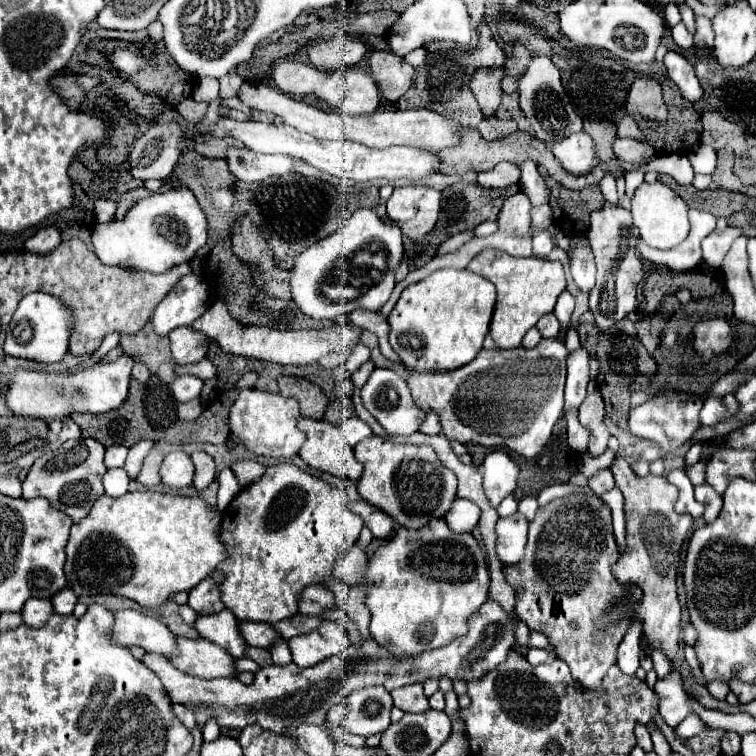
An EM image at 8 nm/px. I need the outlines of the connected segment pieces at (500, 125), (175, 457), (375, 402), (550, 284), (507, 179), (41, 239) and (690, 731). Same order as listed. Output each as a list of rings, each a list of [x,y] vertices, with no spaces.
[[[496,117],[484,119],[478,126],[481,136],[487,141],[493,141],[518,130],[514,120],[503,121]]]
[[[172,451],[164,457],[160,467],[160,483],[168,489],[184,489],[194,481],[194,463],[184,451]]]
[[[374,369],[366,385],[362,387],[362,403],[374,415],[374,419],[386,429],[388,435],[412,435],[418,431],[424,413],[416,407],[406,381],[392,369]]]
[[[484,249],[480,255],[476,255],[470,261],[468,271],[474,271],[476,275],[486,277],[496,287],[496,307],[490,321],[490,337],[494,339],[496,347],[500,349],[512,349],[520,347],[522,337],[530,327],[538,323],[538,319],[554,309],[554,303],[558,295],[566,289],[566,277],[560,261],[546,261],[546,259],[520,259],[512,257],[504,251],[496,249]]]
[[[498,163],[492,171],[478,173],[478,183],[488,189],[502,189],[506,185],[514,185],[520,179],[518,165],[514,163]]]
[[[46,227],[46,229],[40,229],[38,233],[34,233],[32,237],[28,237],[24,243],[24,249],[30,253],[36,253],[36,255],[46,255],[46,253],[54,251],[60,245],[60,241],[62,239],[60,239],[58,229]]]
[[[688,715],[688,717],[674,729],[674,733],[676,733],[680,739],[688,739],[688,737],[706,733],[706,727],[708,727],[708,725],[706,725],[702,719],[698,719],[698,715]]]

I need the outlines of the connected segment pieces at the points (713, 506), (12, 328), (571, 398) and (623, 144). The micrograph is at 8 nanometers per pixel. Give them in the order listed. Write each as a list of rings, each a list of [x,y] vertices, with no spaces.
[[[700,485],[700,487],[696,487],[696,499],[706,507],[704,521],[712,523],[720,515],[722,495],[718,495],[710,485]]]
[[[42,291],[28,293],[20,301],[20,305],[8,325],[4,353],[14,355],[14,357],[36,359],[42,363],[56,363],[68,351],[68,333],[70,333],[72,323],[74,323],[72,315],[68,313],[66,307],[62,307],[62,303],[56,297],[42,293]]]
[[[584,347],[570,351],[566,357],[568,377],[566,377],[566,407],[576,409],[586,397],[586,385],[590,381],[590,355]]]
[[[616,139],[614,141],[614,153],[626,161],[638,167],[638,163],[646,163],[650,155],[654,155],[654,147],[648,141],[636,141],[636,139]]]

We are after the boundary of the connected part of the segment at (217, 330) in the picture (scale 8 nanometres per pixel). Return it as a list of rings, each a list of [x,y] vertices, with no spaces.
[[[218,299],[196,323],[194,331],[204,333],[210,341],[214,341],[222,351],[232,355],[244,355],[254,357],[262,361],[274,361],[282,365],[308,365],[316,363],[320,357],[324,357],[330,351],[342,351],[342,347],[354,347],[356,333],[352,333],[342,323],[336,323],[328,329],[302,329],[302,331],[278,331],[270,327],[258,327],[258,325],[242,325],[234,321],[230,311],[226,311],[226,301]]]

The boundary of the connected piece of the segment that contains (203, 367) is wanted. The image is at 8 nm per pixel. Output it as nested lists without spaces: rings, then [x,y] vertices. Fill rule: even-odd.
[[[204,359],[204,361],[198,363],[198,365],[182,365],[182,367],[178,365],[178,367],[176,367],[176,375],[184,375],[184,373],[196,375],[196,377],[200,377],[202,381],[216,379],[216,367],[214,367],[214,363],[208,361],[208,359]]]

